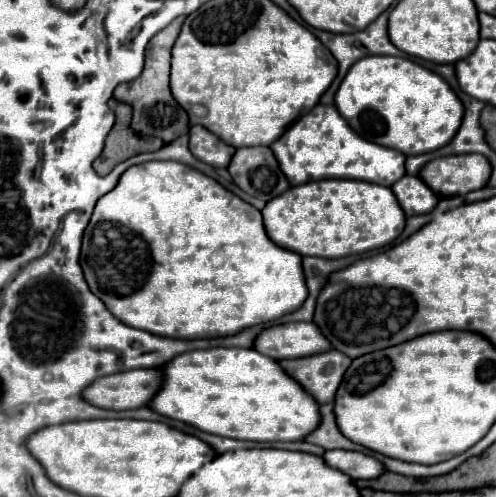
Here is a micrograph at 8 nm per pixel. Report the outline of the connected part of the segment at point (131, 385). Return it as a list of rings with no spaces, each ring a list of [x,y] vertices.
[[[126,370],[98,378],[84,390],[82,398],[92,406],[108,410],[142,408],[158,392],[160,382],[160,370]]]

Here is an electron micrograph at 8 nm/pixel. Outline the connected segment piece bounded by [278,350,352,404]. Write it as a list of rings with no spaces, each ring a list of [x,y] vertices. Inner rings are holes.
[[[328,350],[324,354],[312,354],[308,358],[292,358],[280,360],[280,368],[296,380],[318,404],[334,402],[336,388],[342,382],[346,368],[350,366],[350,358],[340,354],[338,350]]]

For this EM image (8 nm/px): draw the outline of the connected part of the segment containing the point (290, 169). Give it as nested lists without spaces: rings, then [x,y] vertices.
[[[326,104],[314,106],[306,116],[294,122],[276,142],[272,142],[270,148],[276,154],[276,160],[280,162],[280,168],[284,170],[292,186],[324,178],[352,178],[380,186],[392,186],[392,182],[400,180],[406,174],[404,154],[392,148],[376,146],[356,136],[356,132],[352,132],[352,128],[344,122],[338,110]]]

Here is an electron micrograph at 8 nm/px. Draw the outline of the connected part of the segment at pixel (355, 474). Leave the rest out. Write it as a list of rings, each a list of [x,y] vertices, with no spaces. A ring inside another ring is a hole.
[[[326,450],[322,458],[330,468],[340,470],[342,474],[346,474],[350,478],[372,480],[372,478],[378,478],[384,472],[384,466],[378,460],[374,460],[372,456],[362,454],[362,452]]]

